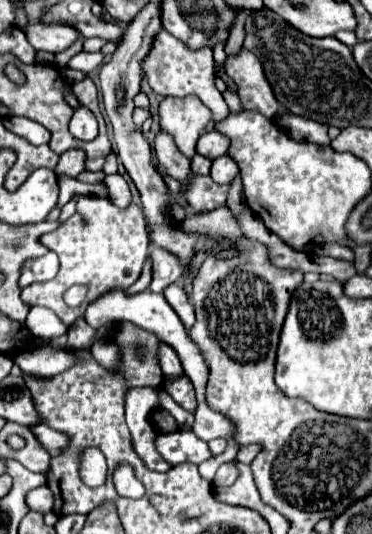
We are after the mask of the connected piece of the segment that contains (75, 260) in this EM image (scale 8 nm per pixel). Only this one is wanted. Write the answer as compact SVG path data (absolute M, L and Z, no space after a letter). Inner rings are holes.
M78 195L76 213L66 223L62 223L60 229L44 235L42 243L58 255L60 271L52 281L28 285L22 291L22 301L26 301L28 307L42 305L42 307L54 309L60 321L64 321L66 325L72 325L78 317L84 315L86 307L94 303L94 299L100 299L104 293L116 291L118 283L138 281L142 273L142 265L148 255L150 239L148 239L148 223L138 205L130 203L126 209L118 209L110 199ZM92 245L98 245L98 247L92 247ZM76 283L88 285L90 291L86 301L74 309L64 303L62 295L68 287Z

